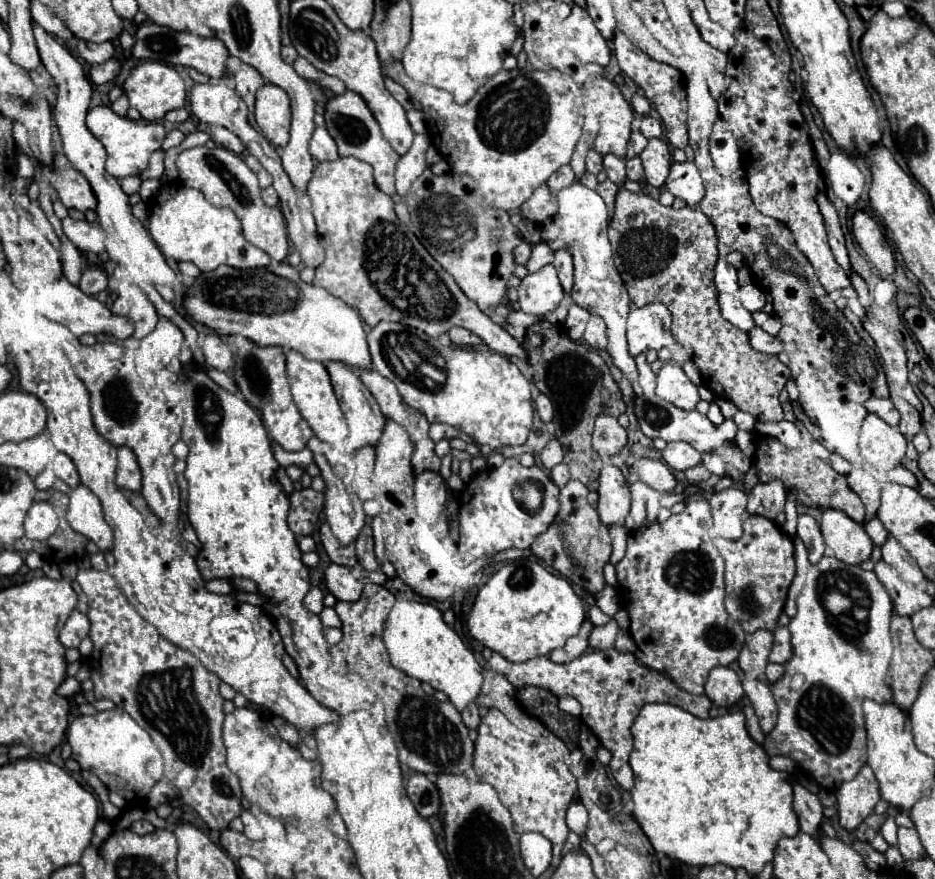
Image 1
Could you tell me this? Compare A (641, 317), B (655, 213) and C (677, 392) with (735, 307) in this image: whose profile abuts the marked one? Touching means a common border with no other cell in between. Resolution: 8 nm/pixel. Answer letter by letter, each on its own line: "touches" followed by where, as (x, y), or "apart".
A: apart
B: touches (726, 318)
C: apart

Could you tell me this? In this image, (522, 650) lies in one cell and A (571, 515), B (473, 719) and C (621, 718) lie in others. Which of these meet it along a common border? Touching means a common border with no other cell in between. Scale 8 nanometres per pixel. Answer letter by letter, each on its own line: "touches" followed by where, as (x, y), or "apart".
A: touches (566, 579)
B: apart
C: touches (518, 662)

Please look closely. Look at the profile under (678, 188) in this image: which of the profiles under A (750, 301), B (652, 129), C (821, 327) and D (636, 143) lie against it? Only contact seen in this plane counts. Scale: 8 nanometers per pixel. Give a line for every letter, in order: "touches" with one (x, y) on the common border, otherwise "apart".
A: apart
B: apart
C: touches (702, 181)
D: apart

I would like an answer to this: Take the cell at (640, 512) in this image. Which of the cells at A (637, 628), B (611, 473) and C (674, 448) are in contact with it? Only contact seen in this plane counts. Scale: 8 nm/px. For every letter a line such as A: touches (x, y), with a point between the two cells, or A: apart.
A: touches (642, 527)
B: touches (630, 505)
C: apart

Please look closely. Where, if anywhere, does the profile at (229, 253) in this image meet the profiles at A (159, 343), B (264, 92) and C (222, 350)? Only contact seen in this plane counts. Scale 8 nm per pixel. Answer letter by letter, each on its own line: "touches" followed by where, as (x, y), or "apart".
A: apart
B: apart
C: apart

